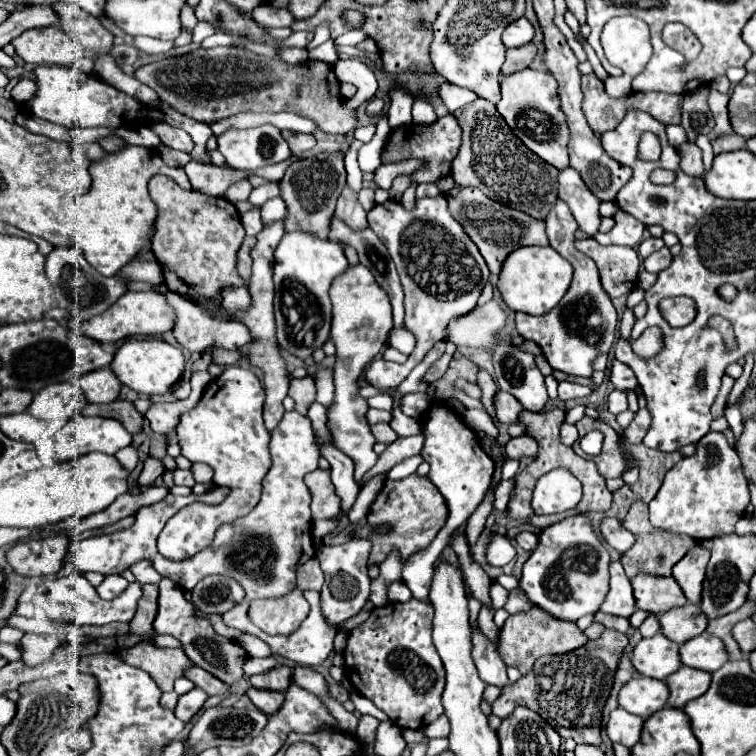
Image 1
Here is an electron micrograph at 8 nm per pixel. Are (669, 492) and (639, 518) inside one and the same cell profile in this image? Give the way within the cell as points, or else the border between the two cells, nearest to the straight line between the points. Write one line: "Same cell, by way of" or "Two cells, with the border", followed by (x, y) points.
Two cells, with the border (648, 503), (651, 524), (660, 529), (667, 529), (671, 532), (691, 536), (691, 538), (699, 542)

